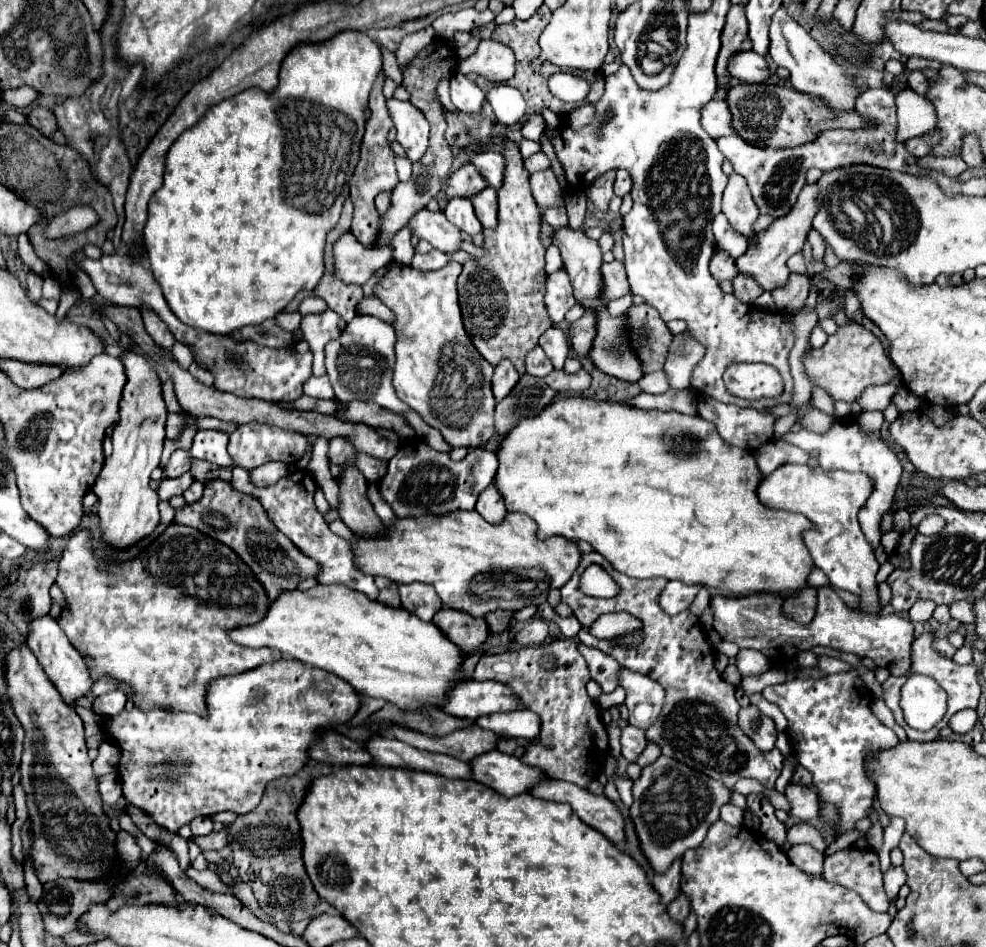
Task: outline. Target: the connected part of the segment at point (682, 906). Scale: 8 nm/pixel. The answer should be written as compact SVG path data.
M679 895L675 901L669 903L667 913L675 923L683 923L685 917L689 915L689 899L685 899L685 895Z

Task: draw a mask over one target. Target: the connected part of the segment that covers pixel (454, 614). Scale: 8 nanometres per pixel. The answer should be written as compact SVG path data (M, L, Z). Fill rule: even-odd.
M441 609L435 613L433 623L441 629L441 633L455 643L463 655L469 655L477 649L487 639L487 623L485 619L473 619L471 615L465 615L463 611L453 611L453 609Z

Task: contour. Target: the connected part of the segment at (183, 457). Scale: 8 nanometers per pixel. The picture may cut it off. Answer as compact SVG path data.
M175 449L169 463L167 463L167 467L165 467L167 477L179 477L179 475L187 473L189 467L191 467L191 459L193 457L187 449Z

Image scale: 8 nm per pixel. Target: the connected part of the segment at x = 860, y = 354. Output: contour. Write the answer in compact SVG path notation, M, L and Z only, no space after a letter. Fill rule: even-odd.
M857 323L839 327L839 331L831 335L821 349L805 353L803 365L811 383L825 389L835 401L857 401L859 395L871 385L885 385L893 381L901 383L899 369L885 355L883 343L871 331Z

